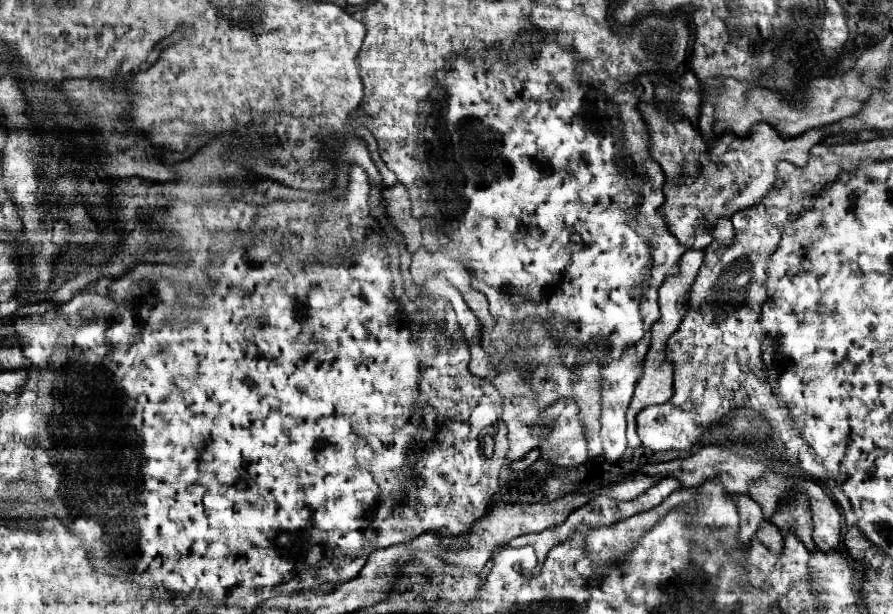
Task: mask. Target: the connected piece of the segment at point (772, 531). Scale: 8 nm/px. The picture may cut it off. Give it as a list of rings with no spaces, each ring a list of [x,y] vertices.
[[[767,520],[759,526],[757,538],[759,538],[769,550],[773,550],[775,554],[779,554],[779,552],[783,550],[783,536],[781,536],[781,532],[777,530],[777,526],[769,524]]]

